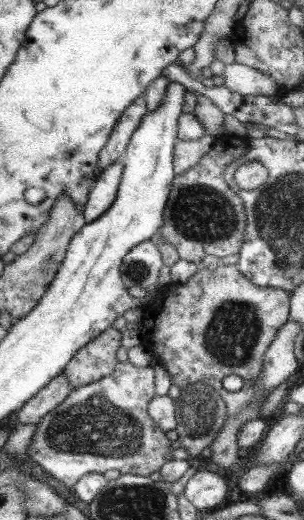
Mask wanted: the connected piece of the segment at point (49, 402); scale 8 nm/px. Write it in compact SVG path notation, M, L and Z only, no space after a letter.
M58 374L17 413L17 425L38 425L48 412L64 402L73 391L66 374Z

